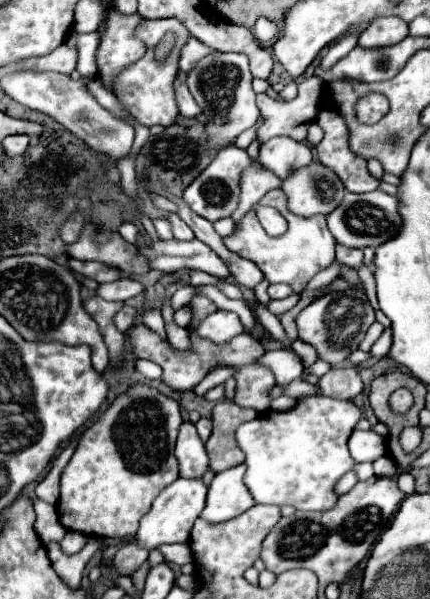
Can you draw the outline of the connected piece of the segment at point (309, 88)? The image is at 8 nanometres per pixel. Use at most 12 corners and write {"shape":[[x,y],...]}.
{"shape":[[309,77],[293,101],[257,95],[257,139],[303,141],[321,109],[323,81]]}

